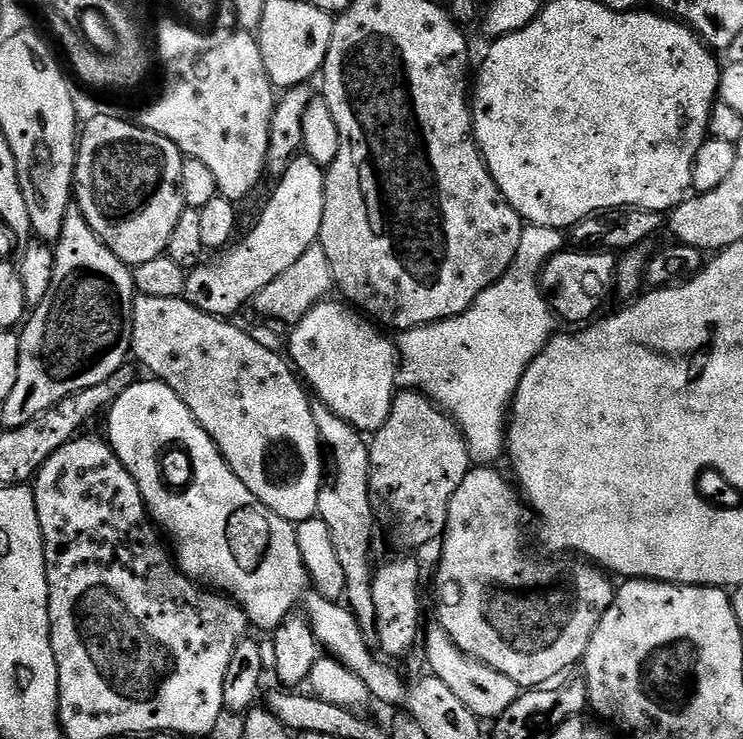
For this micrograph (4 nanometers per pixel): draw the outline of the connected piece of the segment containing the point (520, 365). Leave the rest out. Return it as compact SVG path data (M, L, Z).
M525 223L522 230L522 239L518 241L518 254L514 254L514 262L506 270L506 274L502 278L493 280L492 285L486 290L482 290L478 294L478 298L474 298L474 302L462 314L458 314L449 320L439 320L433 324L424 324L420 328L410 328L407 332L399 333L398 336L398 380L405 389L415 390L424 393L440 405L449 416L455 420L459 426L460 432L466 438L468 449L472 452L473 461L479 462L481 465L488 466L499 456L503 457L506 452L506 421L510 416L512 400L516 397L518 386L522 382L522 374L526 374L526 370L530 366L530 362L534 362L534 358L538 358L538 354L543 350L549 340L552 339L557 331L557 317L554 315L554 310L548 305L548 299L544 297L544 290L540 286L540 274L544 271L544 267L548 264L551 256L556 256L558 253L565 251L566 236L563 231L554 226L538 226L537 224Z

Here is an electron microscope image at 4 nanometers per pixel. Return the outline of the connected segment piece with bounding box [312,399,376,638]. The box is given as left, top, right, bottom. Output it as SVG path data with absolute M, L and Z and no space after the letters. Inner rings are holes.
M312 400L314 426L318 426L320 443L330 457L326 468L324 483L320 485L316 516L330 530L330 542L334 542L334 554L338 554L338 563L342 565L342 574L346 574L346 590L343 599L352 617L358 622L364 635L372 638L376 635L376 615L374 614L374 590L372 577L372 499L373 493L368 486L370 478L369 441L357 428L350 426L330 406L321 400Z

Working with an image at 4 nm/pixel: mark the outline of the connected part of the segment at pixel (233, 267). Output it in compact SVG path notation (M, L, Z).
M300 154L296 159L291 160L286 171L278 177L277 184L280 185L273 190L272 197L265 202L264 209L260 212L260 221L244 237L241 235L221 255L225 255L221 260L216 260L213 264L201 262L188 272L183 299L190 301L195 308L200 308L206 314L217 318L235 317L232 315L243 304L251 305L255 301L258 290L262 290L262 286L270 286L270 282L274 282L278 274L290 270L290 266L294 266L294 262L298 262L298 258L302 258L302 254L306 254L306 250L310 250L310 246L319 241L324 209L324 173L325 169L320 168L318 162L314 162L306 155Z

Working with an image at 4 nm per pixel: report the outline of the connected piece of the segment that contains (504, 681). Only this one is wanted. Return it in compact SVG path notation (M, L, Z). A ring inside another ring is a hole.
M434 626L429 630L428 637L426 636L427 632L422 640L422 648L424 644L424 656L432 667L429 668L431 675L442 678L448 689L461 700L462 706L470 709L481 721L495 721L496 717L510 710L510 706L520 697L522 689L514 682L514 678L506 678L506 674L465 654L450 638L450 634L446 634L443 627Z

